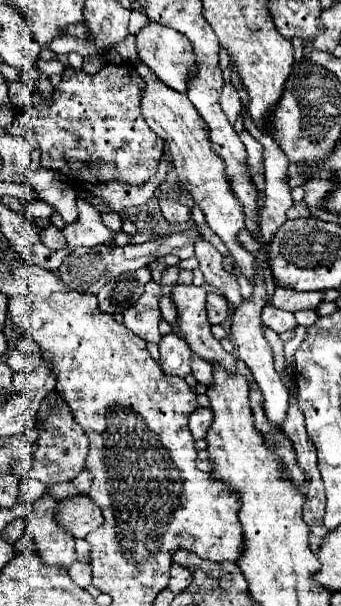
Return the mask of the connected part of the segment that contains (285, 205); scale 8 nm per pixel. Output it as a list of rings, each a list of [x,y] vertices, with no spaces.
[[[244,116],[246,130],[264,146],[264,178],[266,178],[266,200],[264,208],[260,210],[260,236],[264,242],[272,242],[272,232],[264,230],[266,226],[282,226],[286,218],[286,210],[294,204],[290,188],[286,184],[288,180],[288,158],[280,150],[278,142],[272,140],[268,134],[260,132],[250,118]]]

